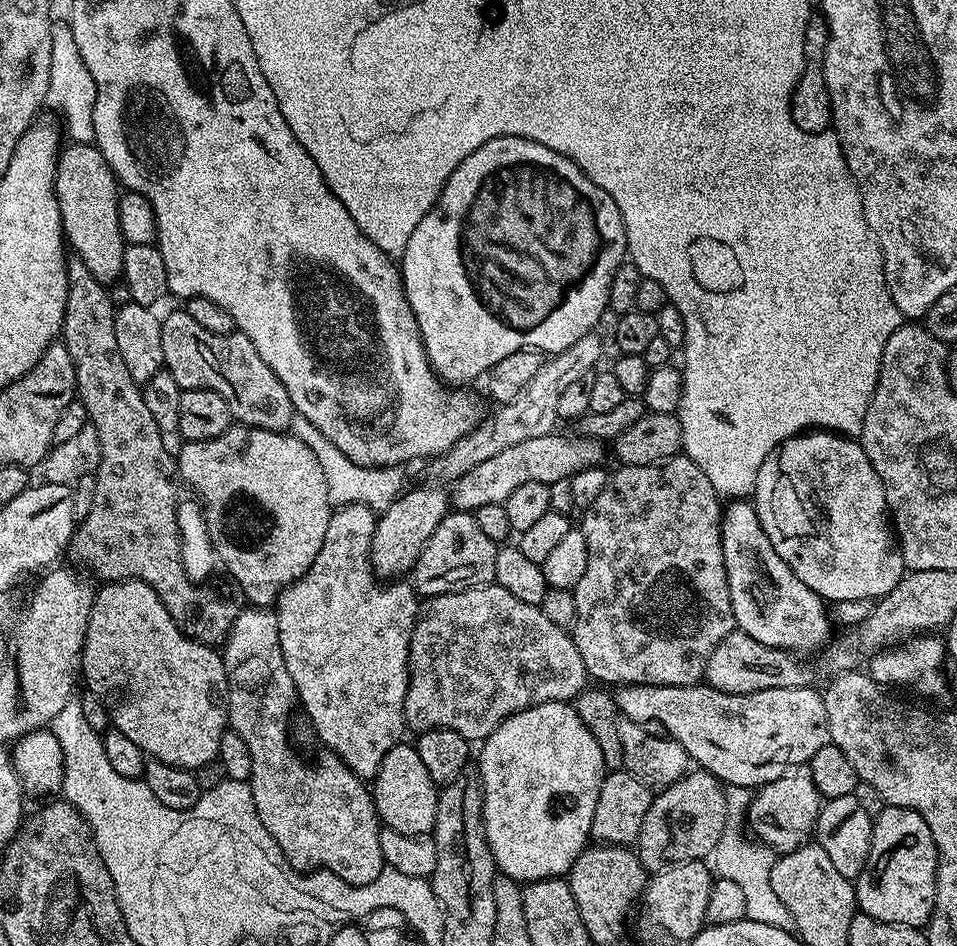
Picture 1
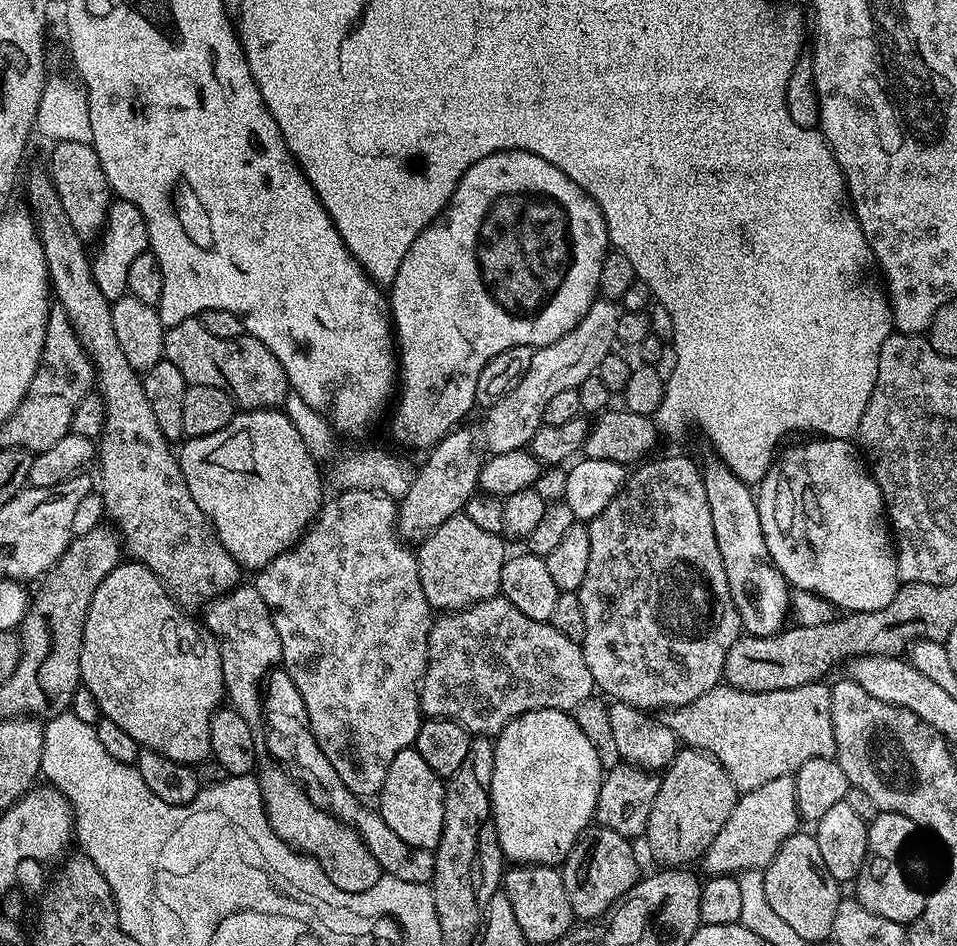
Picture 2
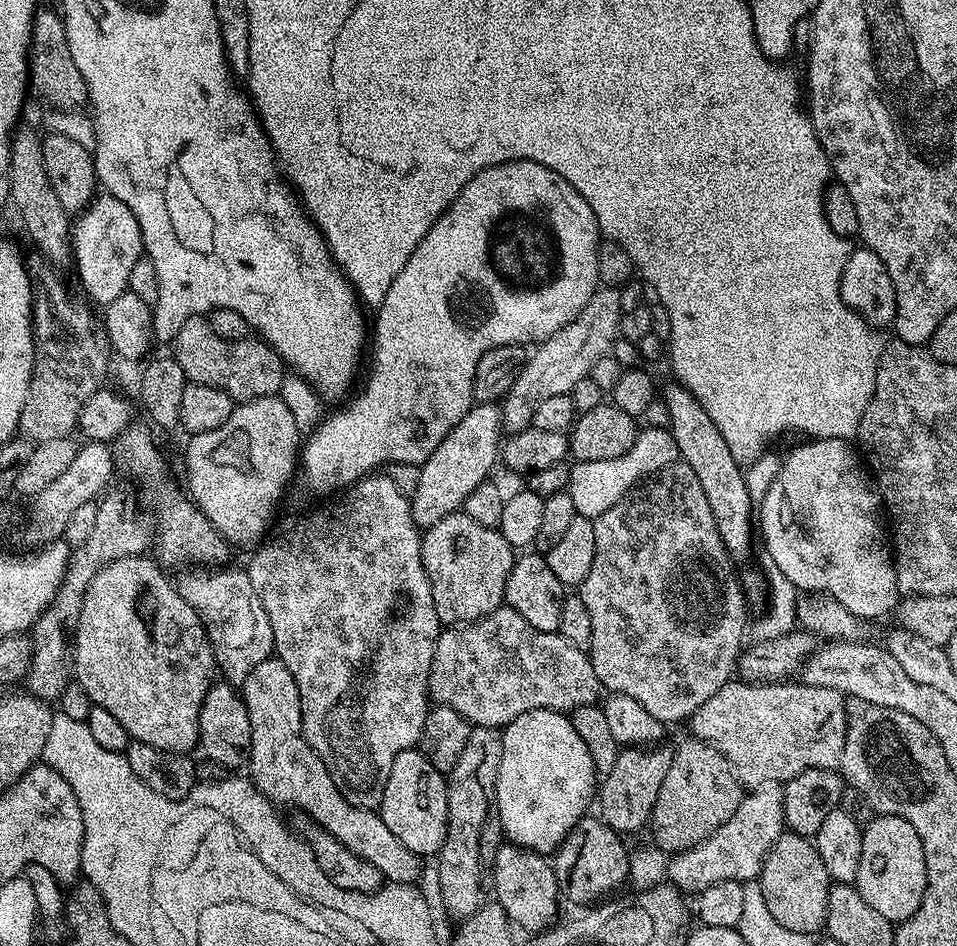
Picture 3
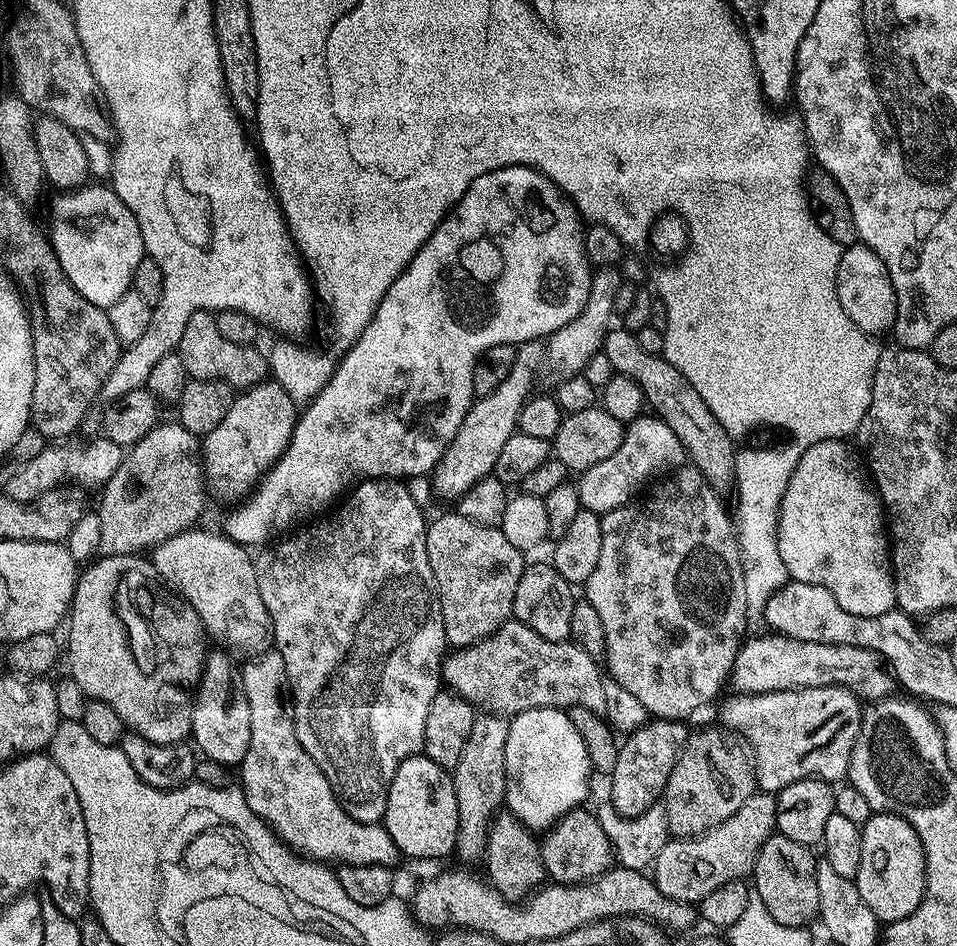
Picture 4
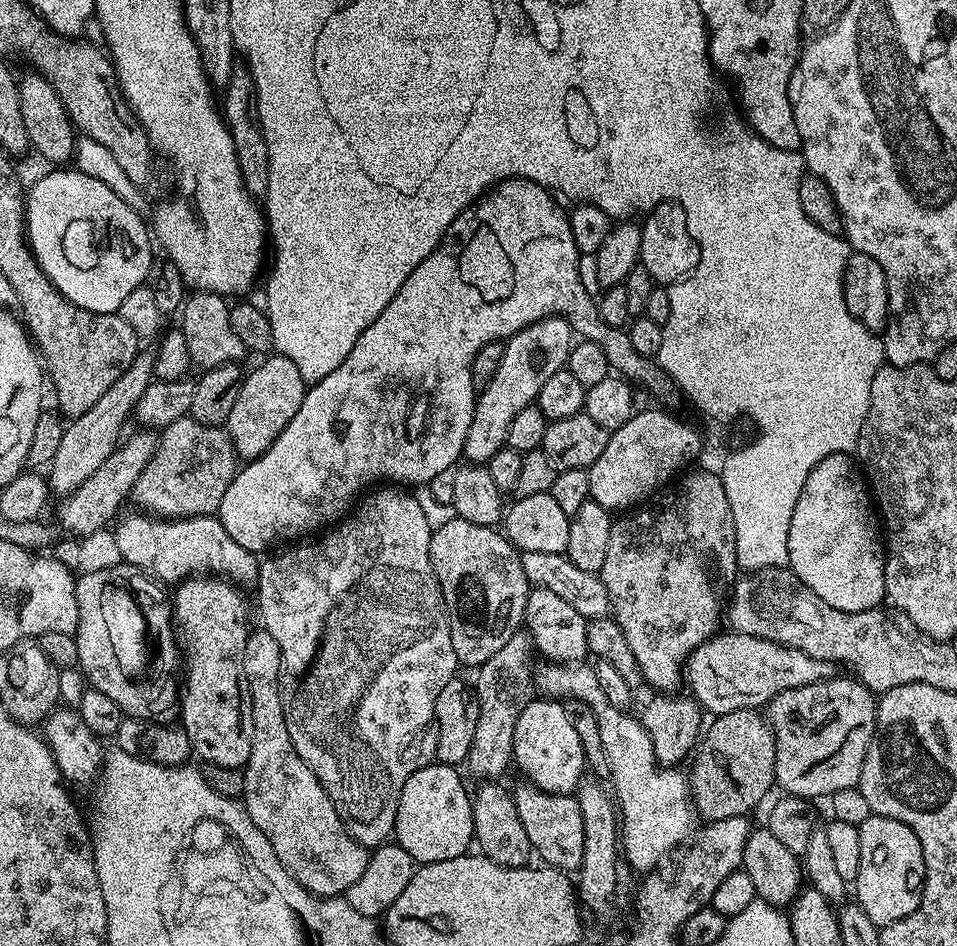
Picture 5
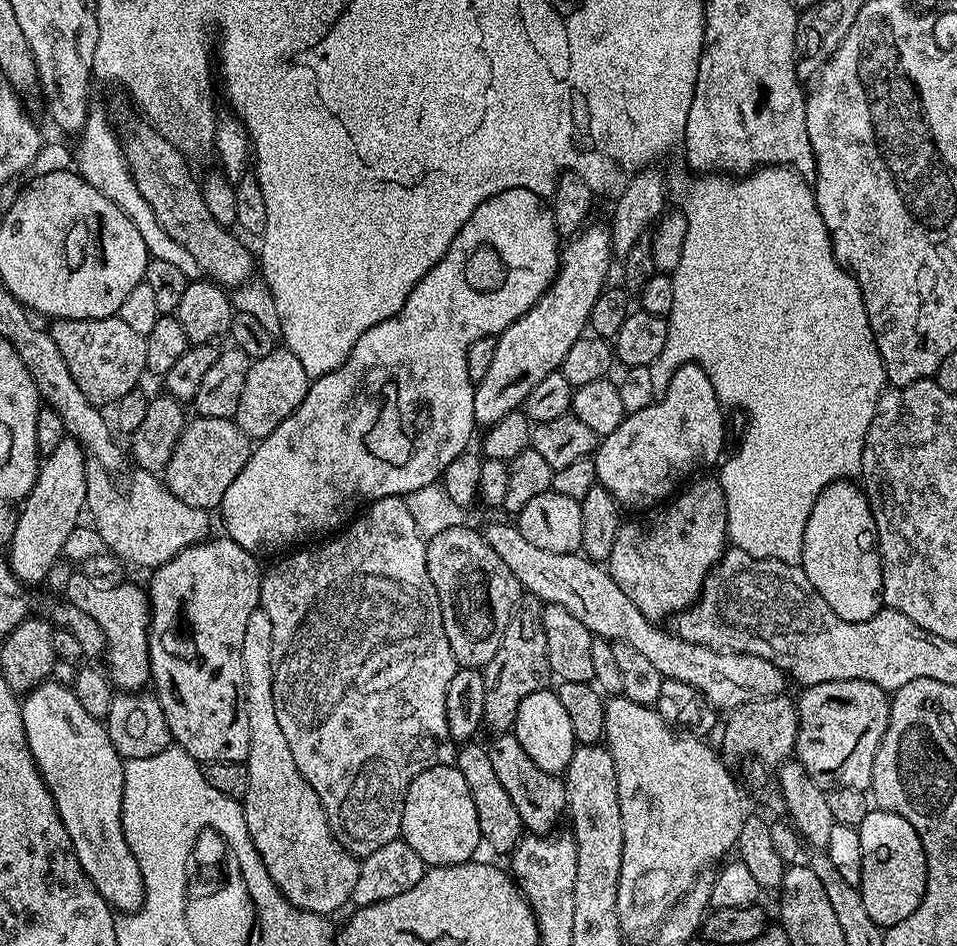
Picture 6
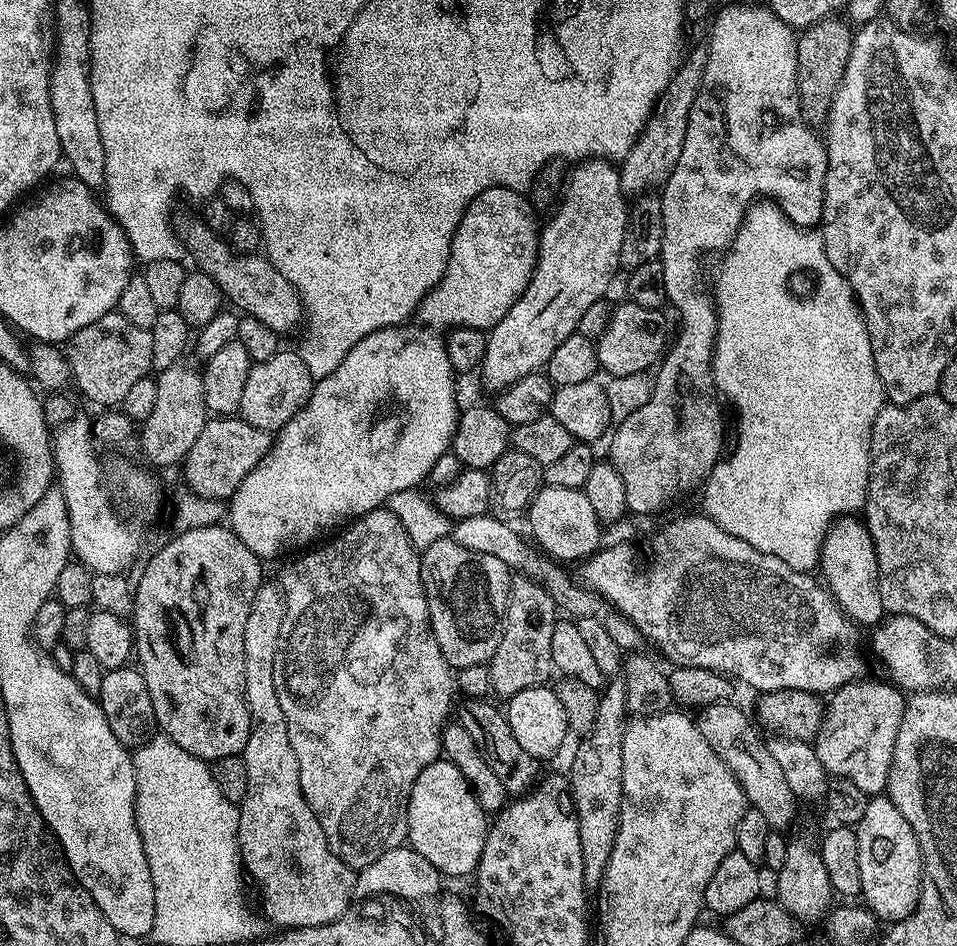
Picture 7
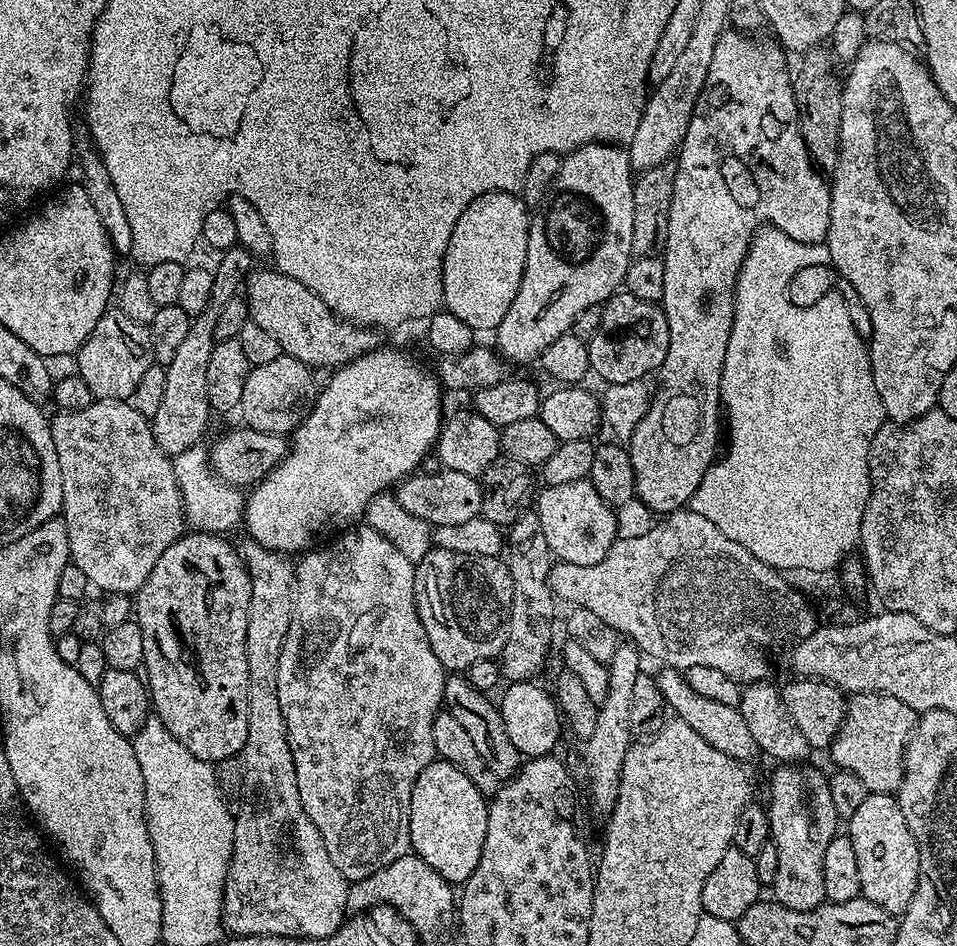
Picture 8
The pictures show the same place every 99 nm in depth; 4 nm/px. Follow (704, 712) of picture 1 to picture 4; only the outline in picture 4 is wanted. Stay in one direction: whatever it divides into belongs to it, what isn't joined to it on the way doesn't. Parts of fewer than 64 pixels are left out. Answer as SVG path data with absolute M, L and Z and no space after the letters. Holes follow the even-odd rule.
M822 686L821 688L791 688L781 692L763 692L757 696L732 694L732 697L724 704L725 722L723 723L729 729L741 734L750 744L752 742L751 747L758 761L759 791L775 794L799 780L815 778L829 782L843 781L848 774L863 717L864 708L859 696L848 688Z

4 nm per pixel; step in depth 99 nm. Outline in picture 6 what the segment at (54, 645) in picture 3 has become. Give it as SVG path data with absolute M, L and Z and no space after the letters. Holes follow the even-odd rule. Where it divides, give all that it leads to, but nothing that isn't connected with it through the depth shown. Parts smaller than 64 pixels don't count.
M197 415L195 419L189 419L185 423L184 432L178 438L177 445L174 446L173 456L162 471L162 479L175 496L182 498L182 502L186 502L186 506L216 510L219 509L226 489L230 487L230 482L234 482L234 478L242 474L242 466L246 466L254 444L249 436L237 426L235 419L210 418L202 415Z

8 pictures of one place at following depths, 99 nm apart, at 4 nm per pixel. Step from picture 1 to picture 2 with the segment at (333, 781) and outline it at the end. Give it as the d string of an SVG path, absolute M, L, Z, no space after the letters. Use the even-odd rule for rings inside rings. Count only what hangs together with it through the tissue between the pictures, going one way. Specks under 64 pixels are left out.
M237 586L207 605L206 627L220 647L227 703L256 730L262 724L262 685L281 663L280 639L278 630L274 630L272 611L266 606L262 594L258 594L255 586L244 587ZM264 758L258 764L260 794L264 799L264 815L282 842L286 842L298 852L313 856L326 870L326 878L338 886L338 890L361 892L370 890L381 876L380 867L364 844L364 840L349 824L344 824L331 812L316 808L303 787L279 763Z

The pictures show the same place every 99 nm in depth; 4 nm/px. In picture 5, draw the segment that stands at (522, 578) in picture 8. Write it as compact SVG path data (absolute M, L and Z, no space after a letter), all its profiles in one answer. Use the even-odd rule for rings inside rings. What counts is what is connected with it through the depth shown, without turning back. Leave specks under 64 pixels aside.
M527 631L515 632L485 664L479 665L474 683L478 698L478 726L474 726L474 742L470 745L470 754L466 761L480 782L492 782L513 763L514 726L518 726L518 714L534 696L534 645Z

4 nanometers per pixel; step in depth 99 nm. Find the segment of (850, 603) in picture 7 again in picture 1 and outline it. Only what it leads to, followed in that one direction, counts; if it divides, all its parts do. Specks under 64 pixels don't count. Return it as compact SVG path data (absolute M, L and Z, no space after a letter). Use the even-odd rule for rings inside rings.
M812 430L783 441L758 470L754 503L778 558L825 602L877 599L906 574L882 482L855 439Z

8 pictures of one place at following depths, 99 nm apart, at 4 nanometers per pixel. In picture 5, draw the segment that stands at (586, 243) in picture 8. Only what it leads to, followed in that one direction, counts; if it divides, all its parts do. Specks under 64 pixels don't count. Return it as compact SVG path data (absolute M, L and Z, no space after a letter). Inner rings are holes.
M547 316L508 337L502 366L498 366L494 378L490 378L490 386L479 389L476 397L474 418L464 443L464 456L469 461L487 462L507 445L510 422L514 422L526 405L535 401L538 390L542 390L542 382L567 365L568 351L573 343L572 328L562 316Z

